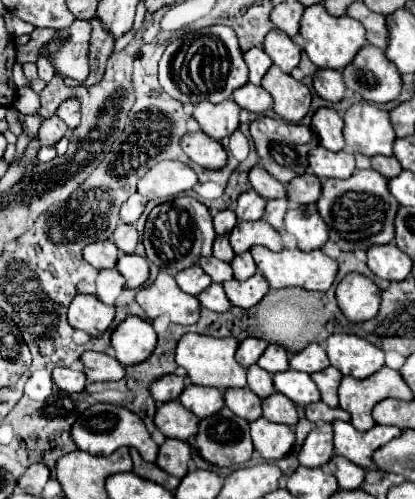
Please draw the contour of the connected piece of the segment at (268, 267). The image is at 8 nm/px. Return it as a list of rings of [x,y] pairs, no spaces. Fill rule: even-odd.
[[[284,231],[284,248],[280,252],[272,252],[264,246],[254,246],[250,252],[254,256],[254,262],[262,276],[268,280],[270,288],[288,288],[288,286],[298,286],[306,290],[320,290],[326,292],[334,284],[336,272],[338,272],[338,262],[326,256],[322,250],[312,250],[312,252],[302,252],[297,246],[293,235]]]

